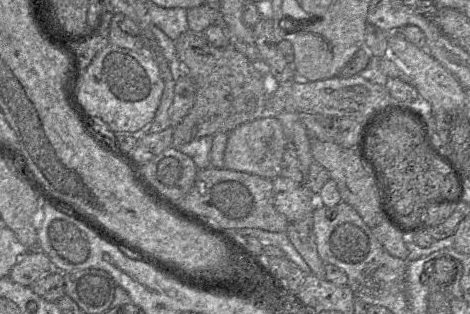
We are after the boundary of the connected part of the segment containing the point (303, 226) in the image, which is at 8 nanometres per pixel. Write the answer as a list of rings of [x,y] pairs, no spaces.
[[[313,213],[297,222],[290,223],[285,233],[309,266],[311,273],[319,279],[325,279],[324,262],[318,255],[313,232]]]

